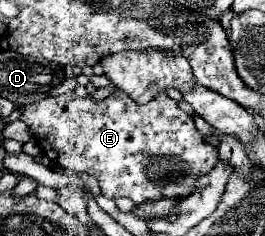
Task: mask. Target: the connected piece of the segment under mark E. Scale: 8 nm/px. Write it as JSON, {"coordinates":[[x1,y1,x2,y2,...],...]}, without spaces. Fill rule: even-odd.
{"coordinates":[[121,89,101,101,95,101,91,95,77,97,71,91,59,97,45,97,35,105,25,105,19,119,27,123,35,139,39,137,39,147,51,163,95,177,101,187,101,195,109,199,127,197,137,205,159,199,183,199,195,193,197,177,207,175,217,163,217,147,203,141,201,133,193,123,193,117,181,111,167,93,159,93,155,101,151,101,151,105,135,105,135,101,131,101,131,97,127,97,127,93,123,93],[57,113,63,113,63,121,57,121]]}

